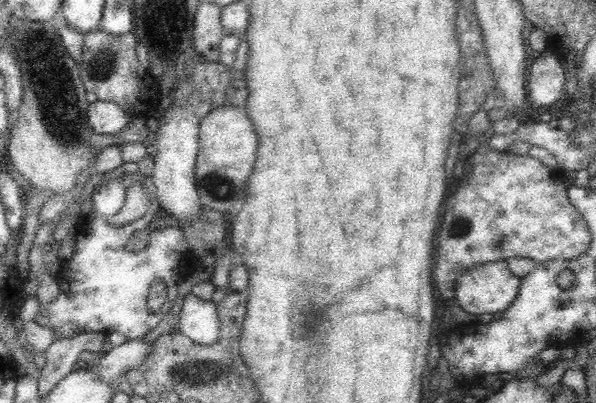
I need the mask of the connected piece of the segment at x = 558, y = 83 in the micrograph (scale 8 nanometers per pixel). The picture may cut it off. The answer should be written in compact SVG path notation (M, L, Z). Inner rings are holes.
M541 53L529 67L529 97L539 107L549 107L564 93L565 70L555 55Z

